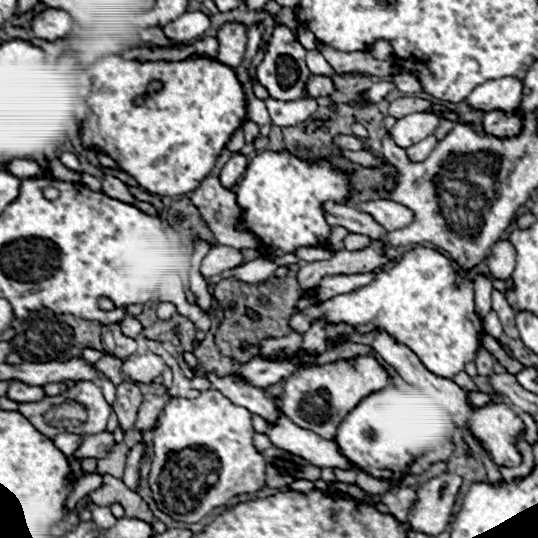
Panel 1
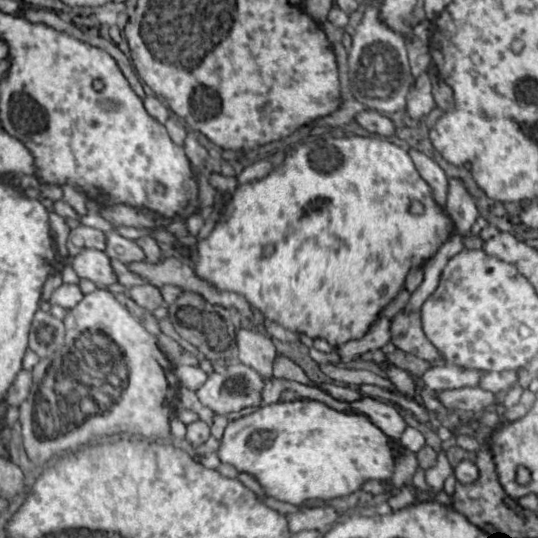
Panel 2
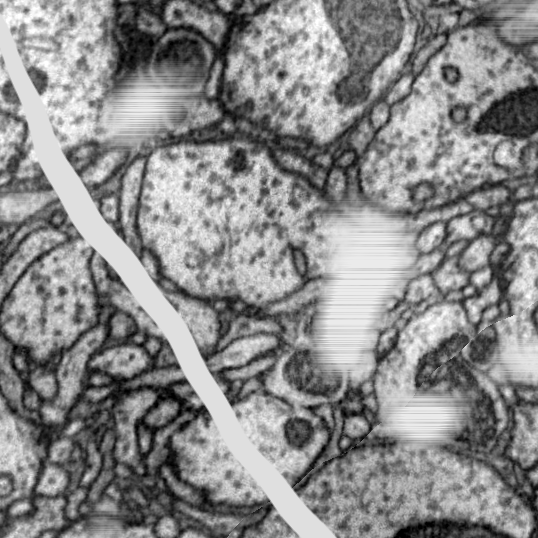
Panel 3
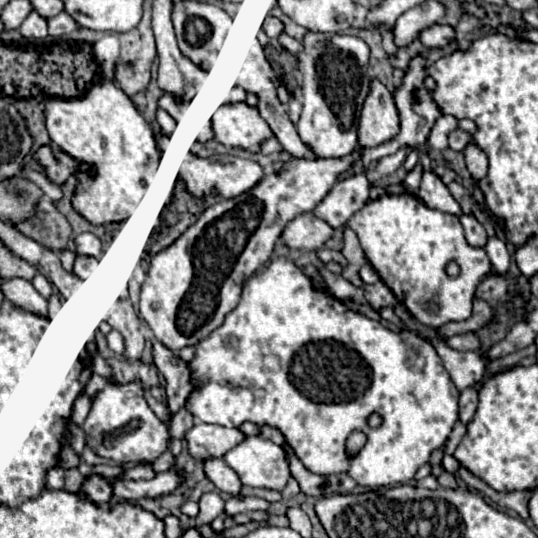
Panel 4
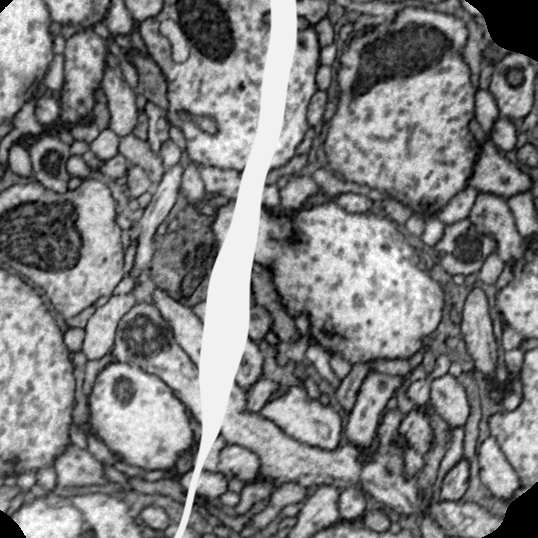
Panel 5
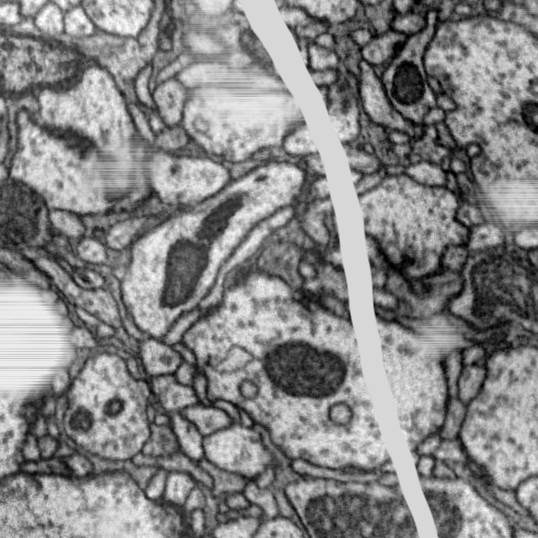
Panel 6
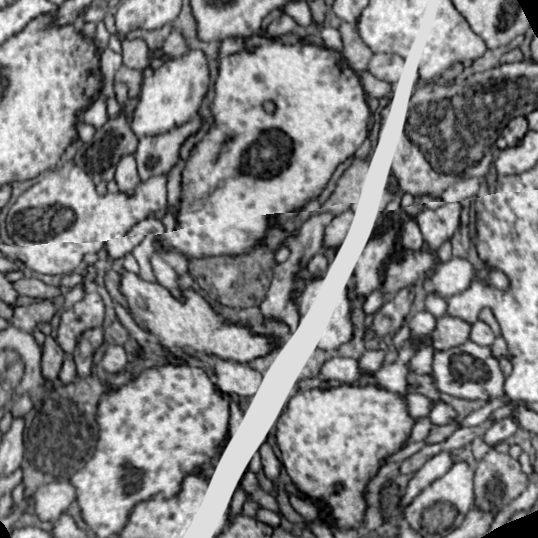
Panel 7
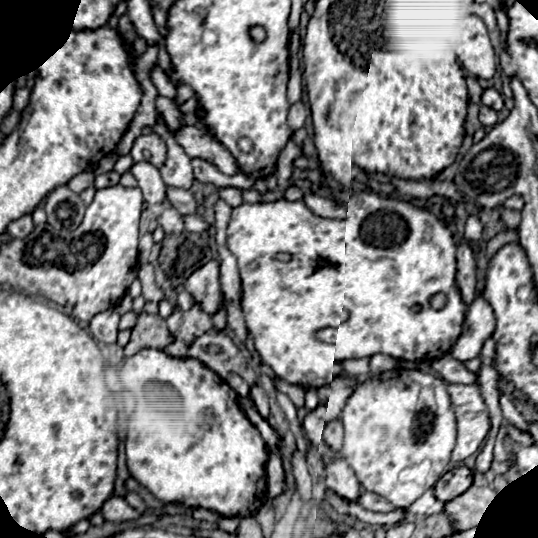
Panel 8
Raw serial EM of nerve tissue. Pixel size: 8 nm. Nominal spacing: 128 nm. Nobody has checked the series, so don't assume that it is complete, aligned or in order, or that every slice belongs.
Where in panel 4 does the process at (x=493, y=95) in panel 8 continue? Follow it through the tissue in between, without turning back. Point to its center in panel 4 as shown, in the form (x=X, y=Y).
(x=440, y=36)

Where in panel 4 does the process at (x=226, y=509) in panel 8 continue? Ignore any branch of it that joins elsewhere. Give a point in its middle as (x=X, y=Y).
(x=261, y=464)

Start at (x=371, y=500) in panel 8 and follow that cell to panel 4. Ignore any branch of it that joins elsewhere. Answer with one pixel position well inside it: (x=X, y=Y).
(x=468, y=398)

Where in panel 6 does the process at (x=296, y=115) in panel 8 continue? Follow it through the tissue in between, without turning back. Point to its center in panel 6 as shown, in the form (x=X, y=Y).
(x=171, y=97)

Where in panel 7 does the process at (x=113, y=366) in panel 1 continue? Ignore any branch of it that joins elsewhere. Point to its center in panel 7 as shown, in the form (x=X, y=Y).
(x=52, y=353)

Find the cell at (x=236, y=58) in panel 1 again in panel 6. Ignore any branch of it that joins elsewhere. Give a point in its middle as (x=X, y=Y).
(x=375, y=101)

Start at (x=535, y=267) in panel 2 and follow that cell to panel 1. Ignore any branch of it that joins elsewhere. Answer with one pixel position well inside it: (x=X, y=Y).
(x=408, y=131)

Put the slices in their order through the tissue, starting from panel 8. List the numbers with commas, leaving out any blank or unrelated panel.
8, 2, 3, 5, 1, 7, 6, 4

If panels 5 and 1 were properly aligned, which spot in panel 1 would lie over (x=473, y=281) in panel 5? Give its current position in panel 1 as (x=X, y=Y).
(x=318, y=85)

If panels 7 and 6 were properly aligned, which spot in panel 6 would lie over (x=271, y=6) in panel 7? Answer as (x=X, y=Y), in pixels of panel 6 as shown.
(x=385, y=492)

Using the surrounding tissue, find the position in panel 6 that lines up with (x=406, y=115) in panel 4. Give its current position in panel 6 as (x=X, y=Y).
(x=402, y=104)

